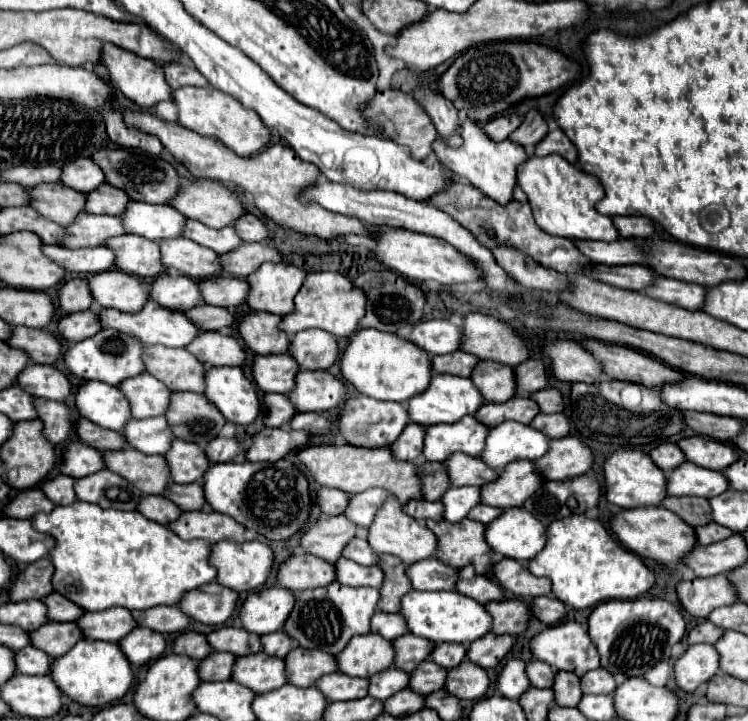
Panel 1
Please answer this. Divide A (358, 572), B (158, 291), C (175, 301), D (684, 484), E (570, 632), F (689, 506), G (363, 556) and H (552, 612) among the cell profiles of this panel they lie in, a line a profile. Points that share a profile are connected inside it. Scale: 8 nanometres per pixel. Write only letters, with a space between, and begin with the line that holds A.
A
B C
D
E
F
G
H

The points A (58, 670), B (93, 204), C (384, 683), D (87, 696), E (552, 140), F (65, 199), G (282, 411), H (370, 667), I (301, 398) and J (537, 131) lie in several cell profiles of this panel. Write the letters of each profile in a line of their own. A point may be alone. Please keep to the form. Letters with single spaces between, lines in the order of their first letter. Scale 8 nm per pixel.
A D
B
C
E
F
G
H
I
J

